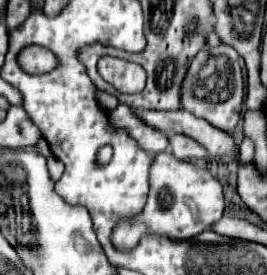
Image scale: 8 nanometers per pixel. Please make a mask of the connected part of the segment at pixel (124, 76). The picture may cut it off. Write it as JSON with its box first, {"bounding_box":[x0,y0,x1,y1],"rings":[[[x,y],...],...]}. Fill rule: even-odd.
{"bounding_box":[98,57,146,93],"rings":[[[102,57],[98,63],[98,73],[124,93],[138,93],[146,85],[146,71],[142,67],[116,57]]]}

